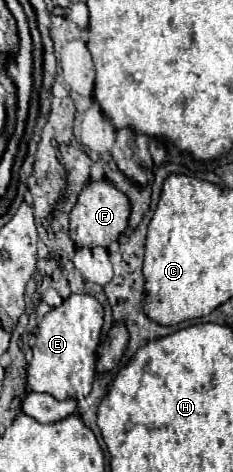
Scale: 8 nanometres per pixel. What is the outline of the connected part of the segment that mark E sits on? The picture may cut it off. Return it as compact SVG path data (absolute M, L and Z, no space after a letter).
M71 294L59 308L53 308L39 324L39 332L35 334L37 344L33 346L33 360L27 368L27 384L33 392L51 394L55 400L67 400L77 396L87 396L91 392L91 384L95 380L95 350L99 346L103 326L103 308L101 304L87 294Z

